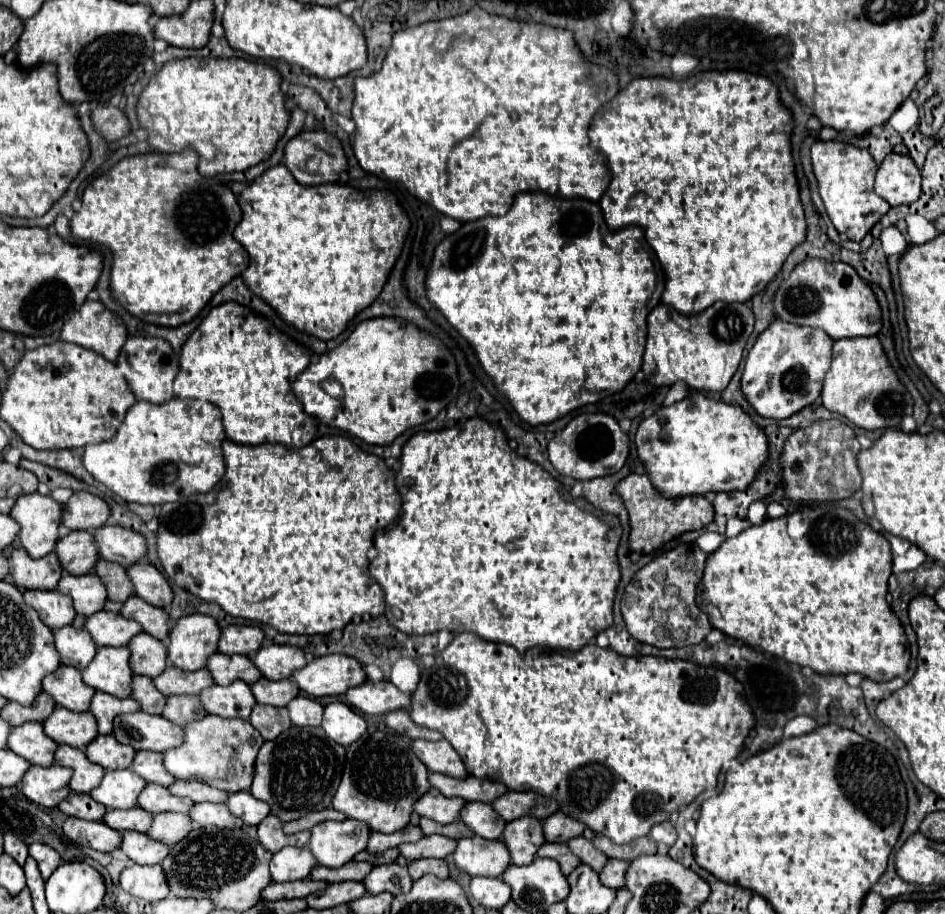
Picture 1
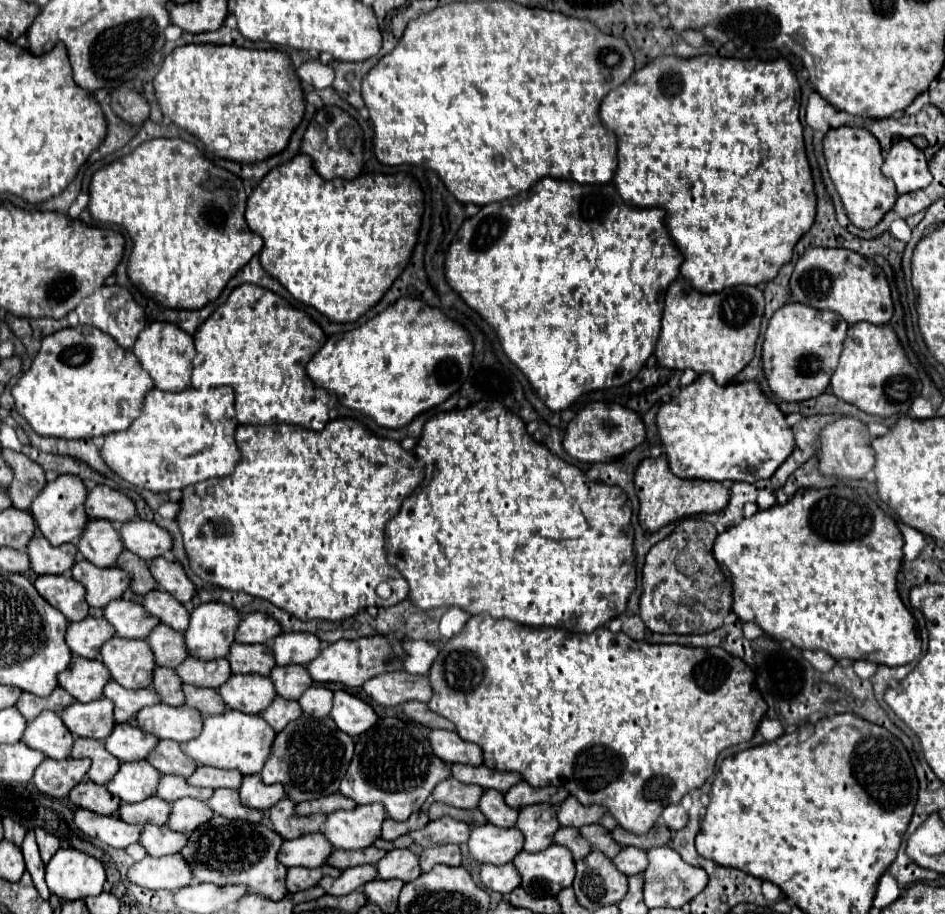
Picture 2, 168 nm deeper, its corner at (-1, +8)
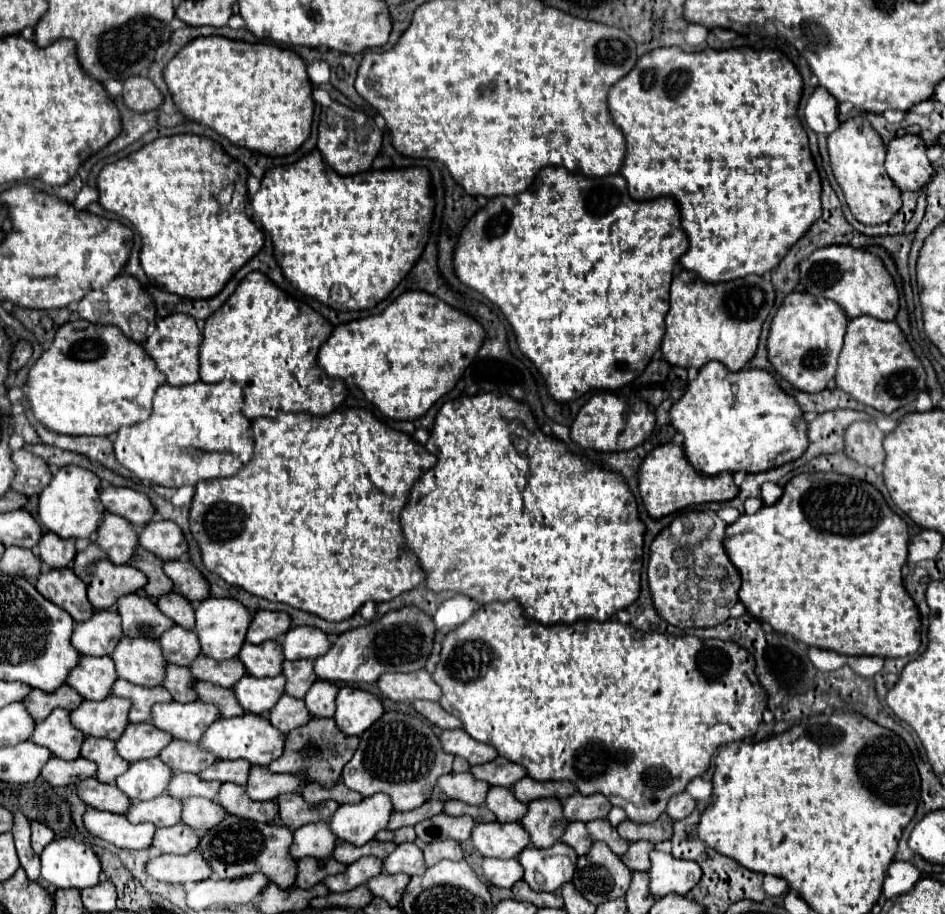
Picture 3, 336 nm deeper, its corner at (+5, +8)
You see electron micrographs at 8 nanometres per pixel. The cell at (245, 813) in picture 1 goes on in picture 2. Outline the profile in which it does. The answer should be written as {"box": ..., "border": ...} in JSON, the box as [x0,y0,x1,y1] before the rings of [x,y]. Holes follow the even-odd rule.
{"box":[239,775,285,809],"border":[[[259,775],[243,777],[243,783],[239,787],[239,799],[249,809],[271,809],[283,797],[285,791],[281,789],[281,785],[265,785]]]}

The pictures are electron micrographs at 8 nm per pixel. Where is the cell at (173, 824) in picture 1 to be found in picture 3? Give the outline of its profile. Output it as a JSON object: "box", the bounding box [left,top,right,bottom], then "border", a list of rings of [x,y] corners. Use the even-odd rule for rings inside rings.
{"box":[181,797,227,833],"border":[[[189,797],[189,799],[183,801],[183,817],[181,817],[181,821],[185,825],[193,827],[199,833],[219,825],[225,817],[227,817],[227,811],[219,803],[215,803],[211,799]]]}

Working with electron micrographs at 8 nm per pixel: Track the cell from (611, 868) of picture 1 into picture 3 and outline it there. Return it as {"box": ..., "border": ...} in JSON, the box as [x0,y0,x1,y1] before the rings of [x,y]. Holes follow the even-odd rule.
{"box":[621,841,655,871],"border":[[[635,841],[629,845],[627,853],[621,857],[623,863],[627,867],[631,867],[633,871],[649,871],[651,861],[649,861],[649,853],[655,849],[653,843],[649,841]]]}

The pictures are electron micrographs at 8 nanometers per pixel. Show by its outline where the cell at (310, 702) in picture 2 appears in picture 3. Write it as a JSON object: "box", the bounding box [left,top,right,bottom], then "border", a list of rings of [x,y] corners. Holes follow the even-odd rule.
{"box":[305,681,339,717],"border":[[[315,681],[309,693],[305,695],[305,705],[313,717],[333,717],[335,715],[335,699],[339,687],[331,681]]]}

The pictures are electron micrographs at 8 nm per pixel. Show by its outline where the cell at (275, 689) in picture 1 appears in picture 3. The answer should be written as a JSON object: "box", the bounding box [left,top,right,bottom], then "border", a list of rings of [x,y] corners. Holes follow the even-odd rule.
{"box":[283,659,317,697],"border":[[[299,659],[299,661],[285,661],[283,663],[283,675],[287,677],[285,693],[291,697],[305,697],[309,687],[317,681],[317,675],[313,671],[313,659]]]}

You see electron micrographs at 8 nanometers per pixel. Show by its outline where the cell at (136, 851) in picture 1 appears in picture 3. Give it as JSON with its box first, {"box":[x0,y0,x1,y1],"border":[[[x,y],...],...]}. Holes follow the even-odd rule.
{"box":[153,823,201,855],"border":[[[177,823],[173,827],[157,829],[153,845],[159,847],[163,853],[183,855],[183,853],[195,851],[199,847],[199,839],[201,839],[201,835],[195,829],[191,829],[183,823]]]}

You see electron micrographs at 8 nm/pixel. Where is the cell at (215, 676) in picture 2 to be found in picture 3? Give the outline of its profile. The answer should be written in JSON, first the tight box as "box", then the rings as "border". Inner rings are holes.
{"box":[191,655,245,687],"border":[[[199,655],[191,663],[191,673],[199,681],[209,681],[219,687],[231,687],[235,685],[245,673],[245,665],[239,659],[227,659],[227,661],[213,661],[211,657]]]}

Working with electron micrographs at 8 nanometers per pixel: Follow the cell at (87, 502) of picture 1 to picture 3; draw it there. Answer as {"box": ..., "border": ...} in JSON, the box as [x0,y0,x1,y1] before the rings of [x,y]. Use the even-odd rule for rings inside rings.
{"box":[101,487,155,527],"border":[[[105,487],[101,491],[101,501],[109,513],[129,519],[137,527],[145,527],[153,515],[155,507],[145,493],[139,493],[129,487]]]}

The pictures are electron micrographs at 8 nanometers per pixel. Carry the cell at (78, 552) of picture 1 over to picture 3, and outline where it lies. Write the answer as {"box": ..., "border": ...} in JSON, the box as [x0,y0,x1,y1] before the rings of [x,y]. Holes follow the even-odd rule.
{"box":[97,513,139,565],"border":[[[105,513],[105,519],[97,529],[97,543],[107,551],[115,565],[127,565],[135,555],[139,535],[125,517]]]}

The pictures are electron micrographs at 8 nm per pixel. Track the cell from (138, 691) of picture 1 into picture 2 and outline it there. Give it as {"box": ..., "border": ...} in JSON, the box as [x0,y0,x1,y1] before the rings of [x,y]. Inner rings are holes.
{"box":[153,667,183,707],"border":[[[155,667],[153,671],[153,689],[161,697],[161,703],[179,707],[183,705],[183,693],[181,693],[181,679],[175,677],[173,669]]]}

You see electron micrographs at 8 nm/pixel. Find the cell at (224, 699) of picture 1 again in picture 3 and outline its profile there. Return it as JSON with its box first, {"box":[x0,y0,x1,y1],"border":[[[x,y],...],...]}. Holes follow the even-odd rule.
{"box":[233,675,285,715],"border":[[[245,675],[233,687],[233,691],[247,713],[265,715],[275,707],[279,697],[285,693],[285,677],[277,675],[277,677],[257,679],[257,677]]]}

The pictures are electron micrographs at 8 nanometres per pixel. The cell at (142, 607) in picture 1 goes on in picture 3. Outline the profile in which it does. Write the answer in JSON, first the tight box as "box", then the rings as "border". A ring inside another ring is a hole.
{"box":[157,593,195,629],"border":[[[179,593],[163,595],[161,599],[157,599],[157,607],[167,617],[171,617],[177,625],[181,625],[185,629],[195,627],[195,609],[193,609],[191,601],[187,601],[183,595],[179,595]]]}

